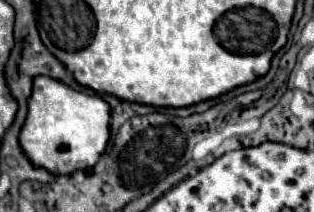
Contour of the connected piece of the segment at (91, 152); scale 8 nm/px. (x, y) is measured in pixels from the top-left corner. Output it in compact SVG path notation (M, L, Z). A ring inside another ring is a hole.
M36 76L28 100L28 116L20 130L20 146L32 166L46 168L50 174L74 174L92 168L110 140L110 106L94 94L68 88L64 82Z

